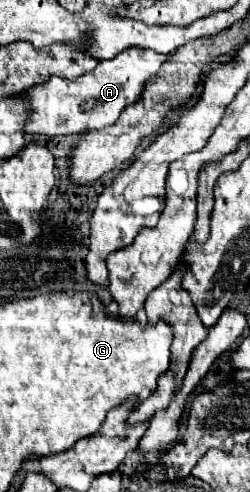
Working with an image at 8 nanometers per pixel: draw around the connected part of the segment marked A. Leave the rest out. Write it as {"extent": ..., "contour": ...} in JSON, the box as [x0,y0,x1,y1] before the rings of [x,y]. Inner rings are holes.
{"extent":[26,48,168,136],"contour":[[[128,48],[126,52],[118,54],[112,60],[98,62],[98,66],[92,72],[80,76],[78,80],[52,76],[46,84],[38,84],[26,90],[26,94],[30,94],[28,100],[32,102],[34,108],[26,124],[26,132],[60,136],[60,134],[80,134],[112,126],[124,108],[140,100],[148,80],[158,74],[166,58],[168,56],[156,54],[154,50]]]}

